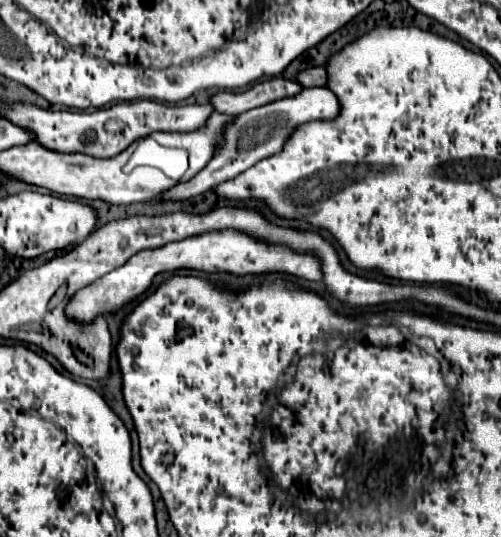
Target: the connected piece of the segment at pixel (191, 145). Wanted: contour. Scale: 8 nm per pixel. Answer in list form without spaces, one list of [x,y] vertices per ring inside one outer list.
[[[216,112],[202,130],[186,134],[154,132],[152,138],[162,146],[182,146],[184,150],[188,150],[190,168],[184,174],[184,180],[190,180],[192,176],[196,176],[196,172],[200,172],[208,164],[208,160],[212,160],[216,148],[220,148],[220,140],[224,140],[224,128],[232,124],[232,120],[236,120],[236,116],[224,116]]]

